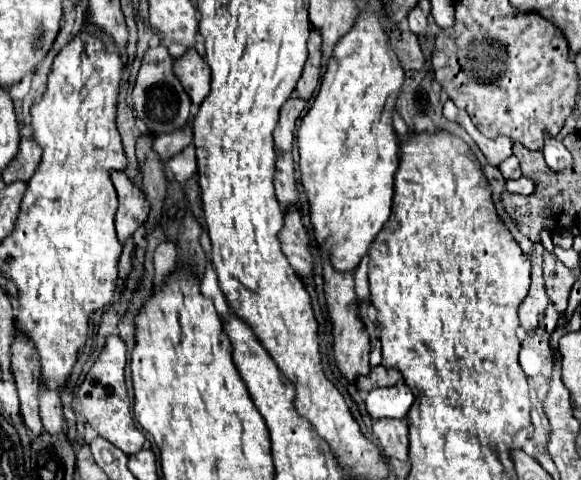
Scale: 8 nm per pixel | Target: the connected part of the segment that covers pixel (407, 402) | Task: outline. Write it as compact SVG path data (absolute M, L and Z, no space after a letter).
M400 383L394 387L380 387L366 395L366 411L372 419L404 419L414 401L412 391Z

